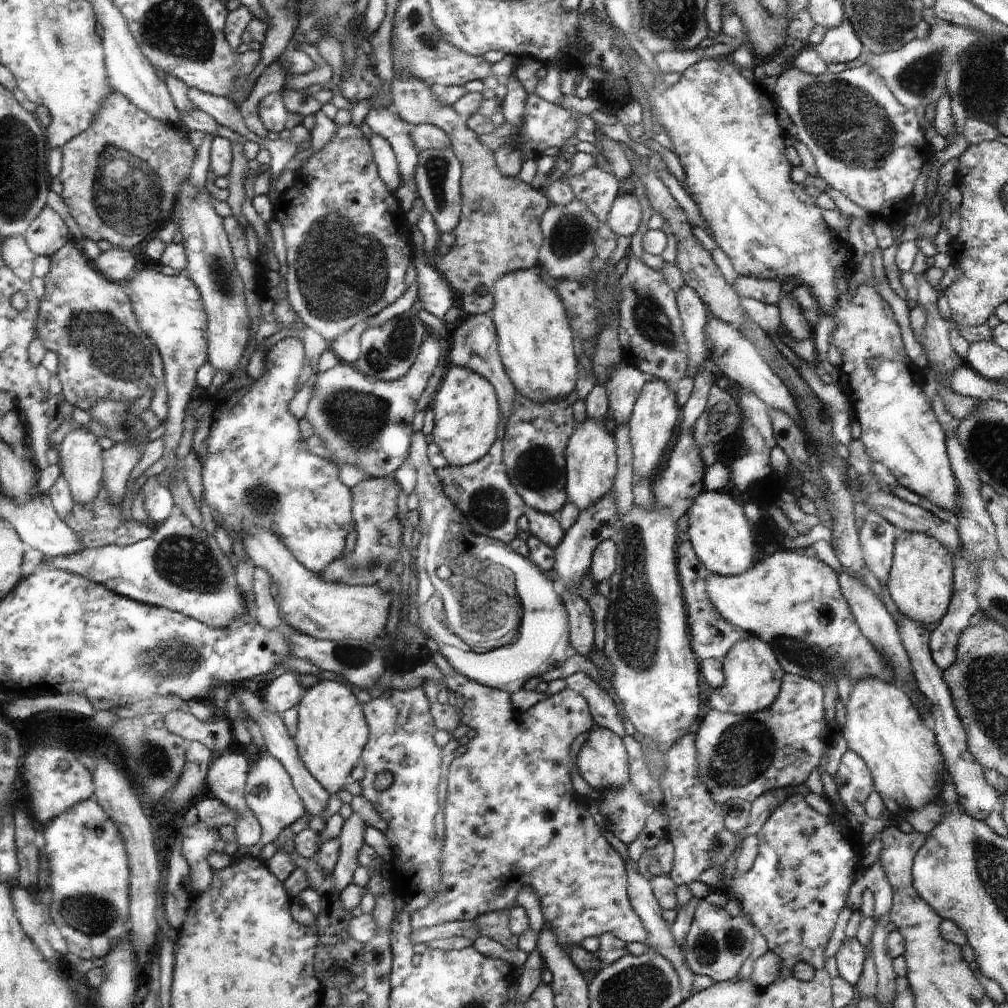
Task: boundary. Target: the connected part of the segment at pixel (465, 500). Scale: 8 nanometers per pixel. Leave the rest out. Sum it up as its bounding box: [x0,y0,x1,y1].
[435,440,527,545]

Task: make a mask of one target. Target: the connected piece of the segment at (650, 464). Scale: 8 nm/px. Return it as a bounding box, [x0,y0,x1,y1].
[628,380,680,476]

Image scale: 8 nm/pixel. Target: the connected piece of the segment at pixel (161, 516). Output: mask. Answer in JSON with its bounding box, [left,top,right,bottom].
[140,476,174,525]

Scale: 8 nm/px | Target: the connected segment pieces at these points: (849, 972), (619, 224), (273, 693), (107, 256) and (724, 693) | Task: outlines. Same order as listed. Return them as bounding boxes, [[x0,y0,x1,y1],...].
[[834,938,867,986],[608,193,642,236],[262,672,305,715],[91,247,139,284],[708,635,785,715]]

